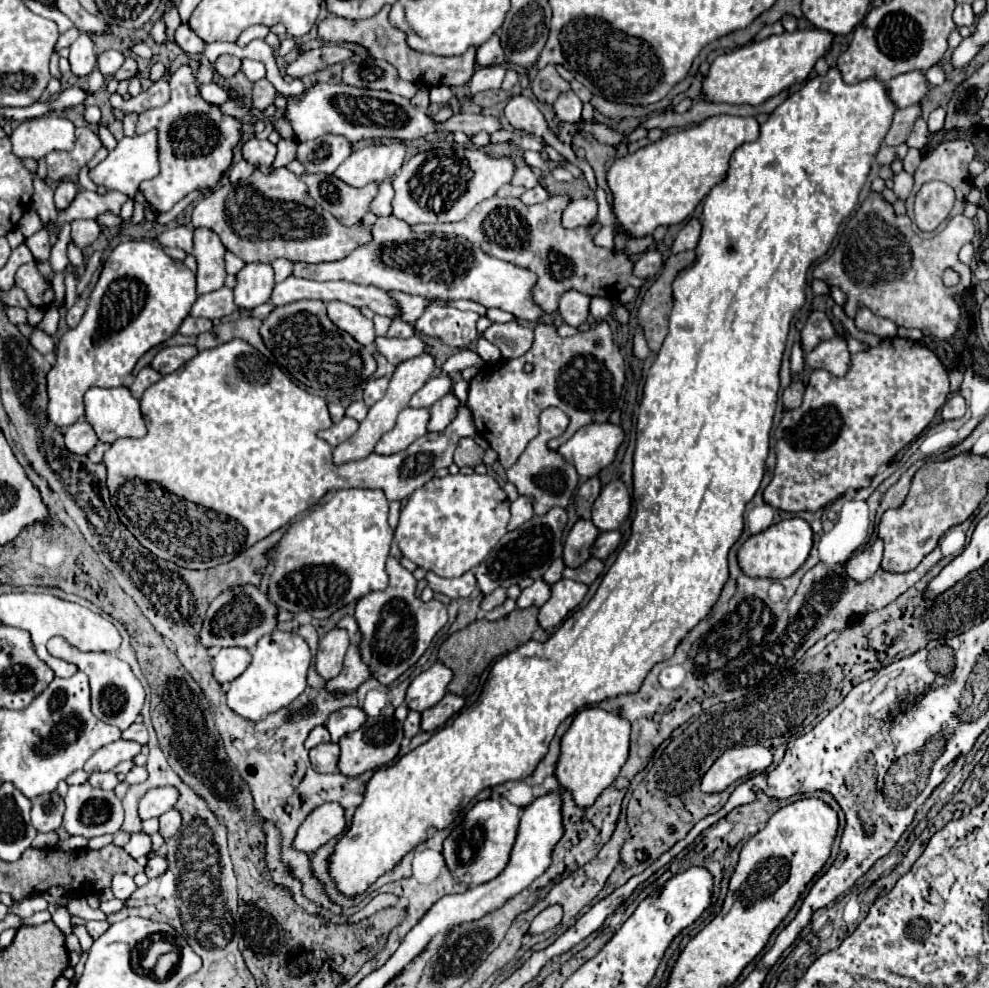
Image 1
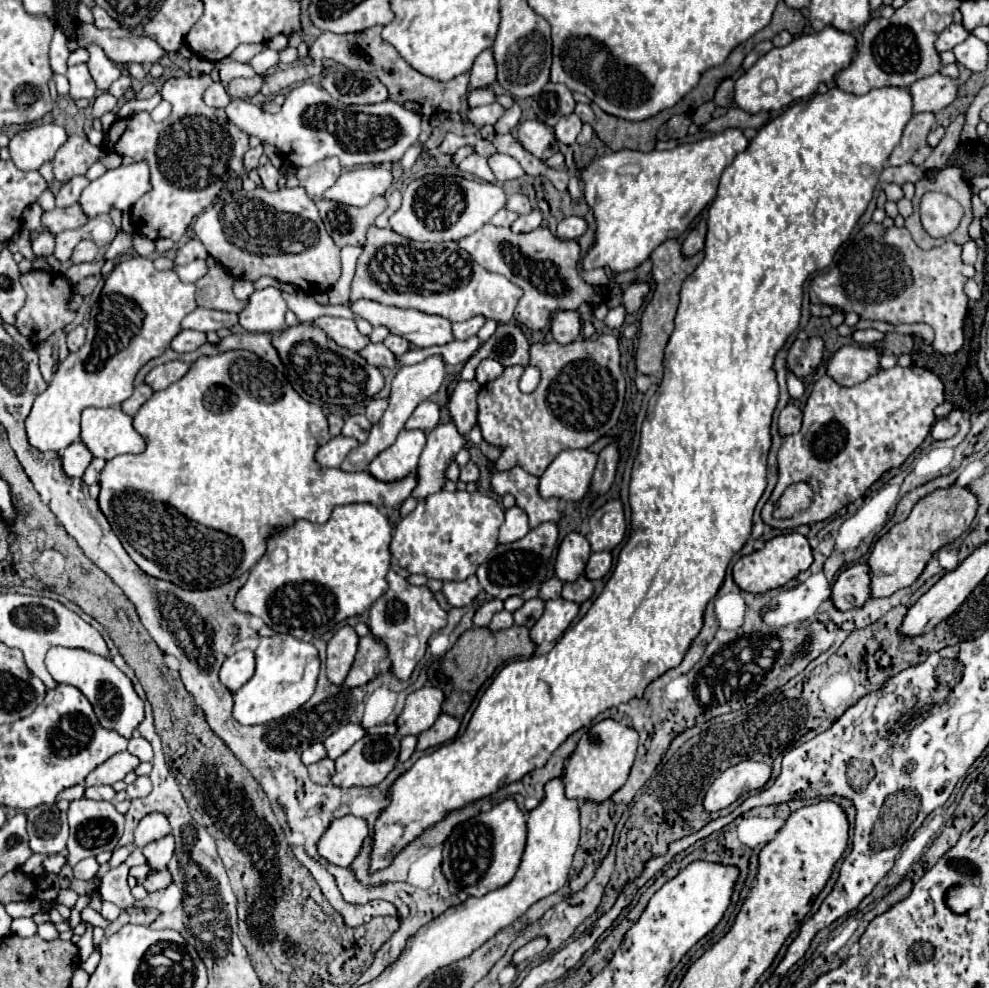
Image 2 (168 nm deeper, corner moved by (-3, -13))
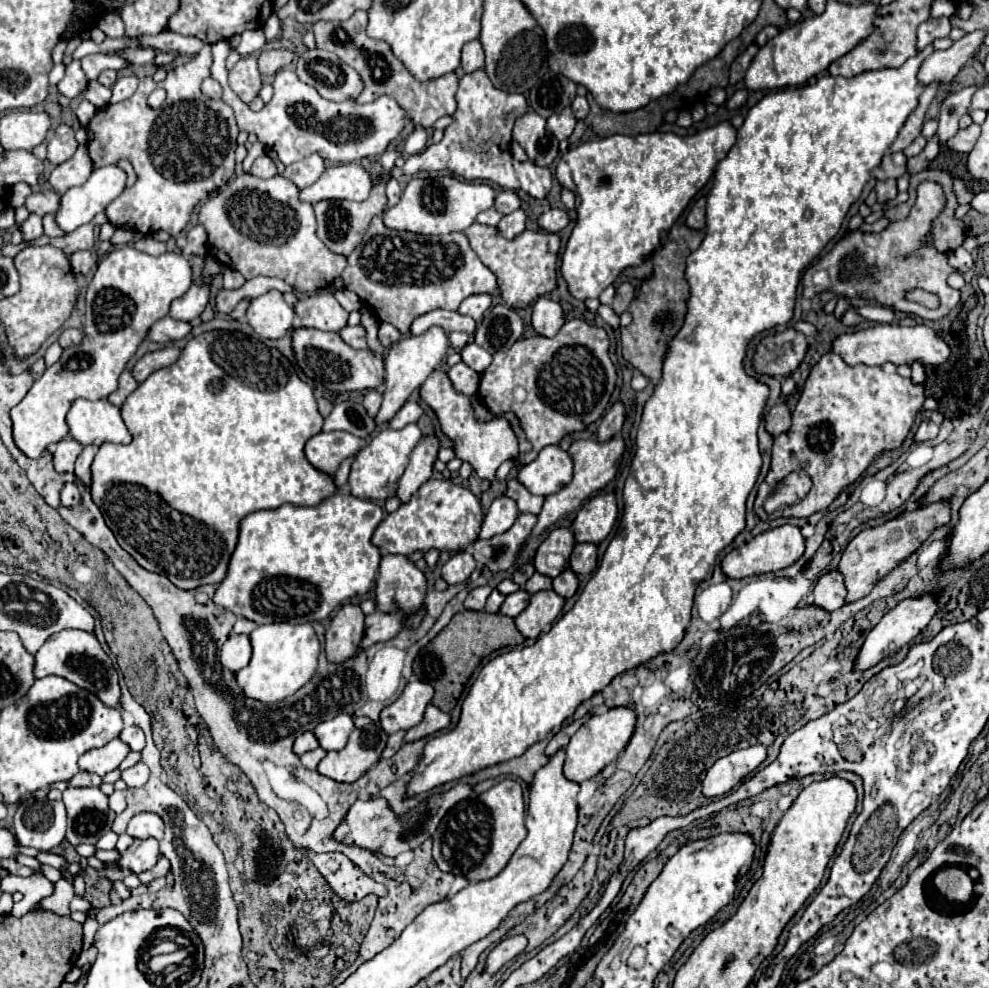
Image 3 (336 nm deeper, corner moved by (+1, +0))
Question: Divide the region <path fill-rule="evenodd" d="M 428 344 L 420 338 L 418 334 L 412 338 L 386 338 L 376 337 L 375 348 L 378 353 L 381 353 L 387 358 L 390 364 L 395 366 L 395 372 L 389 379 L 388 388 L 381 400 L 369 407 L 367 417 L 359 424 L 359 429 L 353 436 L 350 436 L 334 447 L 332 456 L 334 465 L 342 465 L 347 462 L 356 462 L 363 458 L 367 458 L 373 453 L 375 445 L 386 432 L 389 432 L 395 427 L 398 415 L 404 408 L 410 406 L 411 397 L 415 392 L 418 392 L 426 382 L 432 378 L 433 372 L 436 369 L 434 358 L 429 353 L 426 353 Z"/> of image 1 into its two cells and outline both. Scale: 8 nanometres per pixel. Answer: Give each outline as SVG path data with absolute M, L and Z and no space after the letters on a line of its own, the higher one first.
M416 334L407 339L376 337L374 350L385 356L388 362L396 367L405 360L426 353L427 348L428 344Z
M429 353L421 354L417 358L410 358L401 362L395 368L395 372L389 379L388 388L381 400L369 407L367 417L359 424L359 429L353 436L350 436L334 447L332 456L334 465L342 465L347 462L356 462L363 458L367 458L369 454L373 453L375 445L379 442L379 439L383 437L386 432L389 432L395 427L398 415L404 408L410 406L411 397L415 392L418 392L426 382L432 378L433 372L436 366L434 358Z

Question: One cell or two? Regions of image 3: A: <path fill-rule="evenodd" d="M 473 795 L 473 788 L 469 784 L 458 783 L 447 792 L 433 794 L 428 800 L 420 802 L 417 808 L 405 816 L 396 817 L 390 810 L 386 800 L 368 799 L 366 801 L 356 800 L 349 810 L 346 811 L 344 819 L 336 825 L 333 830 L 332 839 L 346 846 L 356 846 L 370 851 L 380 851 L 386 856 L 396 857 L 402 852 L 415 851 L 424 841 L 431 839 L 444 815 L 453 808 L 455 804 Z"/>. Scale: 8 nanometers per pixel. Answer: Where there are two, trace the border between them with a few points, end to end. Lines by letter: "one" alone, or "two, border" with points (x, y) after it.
A: one

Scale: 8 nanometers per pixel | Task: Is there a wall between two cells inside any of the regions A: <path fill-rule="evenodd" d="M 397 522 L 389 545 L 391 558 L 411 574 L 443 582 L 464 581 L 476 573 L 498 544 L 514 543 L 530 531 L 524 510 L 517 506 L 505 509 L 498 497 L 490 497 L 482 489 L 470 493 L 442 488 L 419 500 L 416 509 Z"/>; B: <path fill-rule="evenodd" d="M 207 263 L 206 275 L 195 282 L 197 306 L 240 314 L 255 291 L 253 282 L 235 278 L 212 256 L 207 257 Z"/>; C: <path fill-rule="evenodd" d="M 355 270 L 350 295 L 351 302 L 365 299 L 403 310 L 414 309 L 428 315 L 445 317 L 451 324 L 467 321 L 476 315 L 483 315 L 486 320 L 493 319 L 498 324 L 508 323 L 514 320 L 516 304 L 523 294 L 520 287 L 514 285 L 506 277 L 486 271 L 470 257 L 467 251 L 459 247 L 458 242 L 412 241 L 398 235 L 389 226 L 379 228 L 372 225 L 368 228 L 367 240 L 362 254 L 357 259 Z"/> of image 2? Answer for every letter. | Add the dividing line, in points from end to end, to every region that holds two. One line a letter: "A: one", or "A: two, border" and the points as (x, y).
A: two, border (505, 509), (503, 521), (498, 530), (497, 541), (499, 543)
B: two, border (235, 278), (232, 283), (233, 293), (238, 298), (247, 300)
C: one

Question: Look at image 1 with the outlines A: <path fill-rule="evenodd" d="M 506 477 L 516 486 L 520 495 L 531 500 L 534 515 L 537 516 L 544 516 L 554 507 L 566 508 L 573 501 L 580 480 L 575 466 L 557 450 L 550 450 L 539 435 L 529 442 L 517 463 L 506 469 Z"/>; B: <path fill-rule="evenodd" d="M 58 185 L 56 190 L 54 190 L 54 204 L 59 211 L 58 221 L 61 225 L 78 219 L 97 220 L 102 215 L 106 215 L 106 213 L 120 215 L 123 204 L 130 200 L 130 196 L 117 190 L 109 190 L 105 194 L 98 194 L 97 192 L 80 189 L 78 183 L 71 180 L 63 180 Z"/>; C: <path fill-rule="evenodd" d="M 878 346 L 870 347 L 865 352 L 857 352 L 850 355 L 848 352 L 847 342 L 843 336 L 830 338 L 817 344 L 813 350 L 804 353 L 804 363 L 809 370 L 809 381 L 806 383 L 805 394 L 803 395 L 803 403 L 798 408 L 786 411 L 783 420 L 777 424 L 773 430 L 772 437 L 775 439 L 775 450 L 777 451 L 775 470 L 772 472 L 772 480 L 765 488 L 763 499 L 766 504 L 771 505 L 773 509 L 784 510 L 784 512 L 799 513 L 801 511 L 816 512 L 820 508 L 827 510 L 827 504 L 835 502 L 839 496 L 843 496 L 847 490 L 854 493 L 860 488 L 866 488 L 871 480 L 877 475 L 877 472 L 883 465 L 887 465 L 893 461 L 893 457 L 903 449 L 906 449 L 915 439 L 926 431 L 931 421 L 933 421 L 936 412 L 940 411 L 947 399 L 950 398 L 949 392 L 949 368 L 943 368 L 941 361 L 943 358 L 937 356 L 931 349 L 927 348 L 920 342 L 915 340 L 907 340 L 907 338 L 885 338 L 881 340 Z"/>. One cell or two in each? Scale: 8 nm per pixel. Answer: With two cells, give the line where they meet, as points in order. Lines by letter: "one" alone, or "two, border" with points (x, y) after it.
A: one
B: two, border (79, 188), (66, 208), (59, 212)
C: two, border (850, 355), (848, 369), (843, 375), (838, 376), (821, 368), (813, 368), (810, 371)

